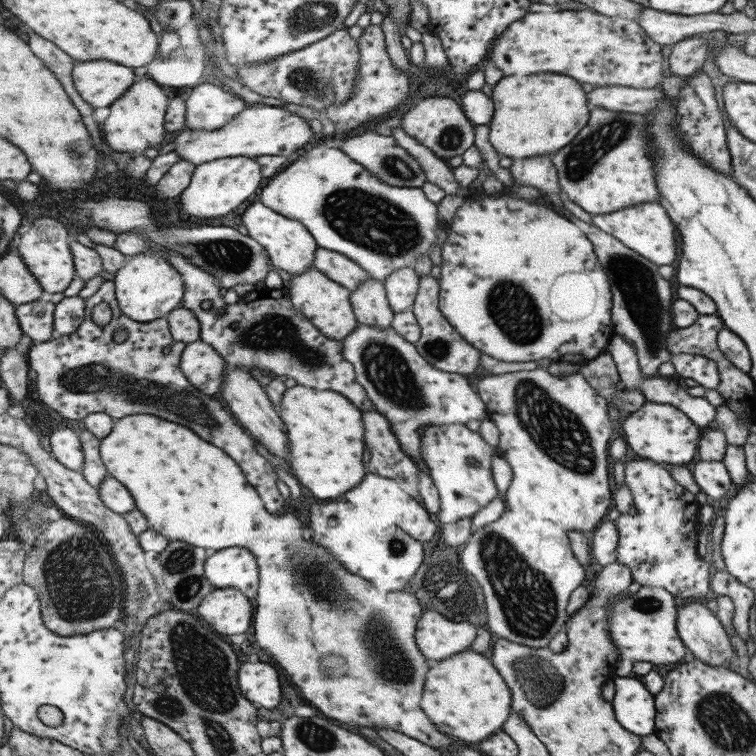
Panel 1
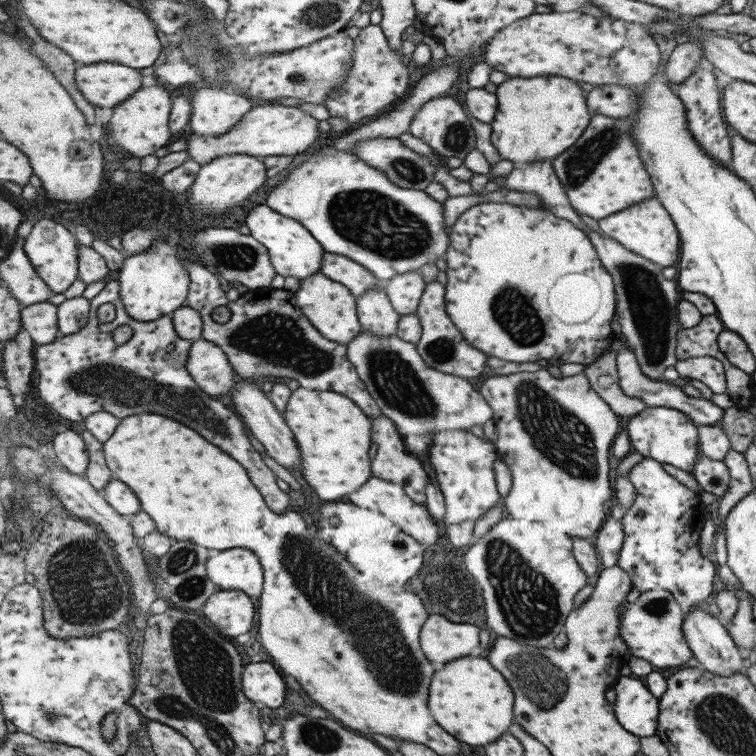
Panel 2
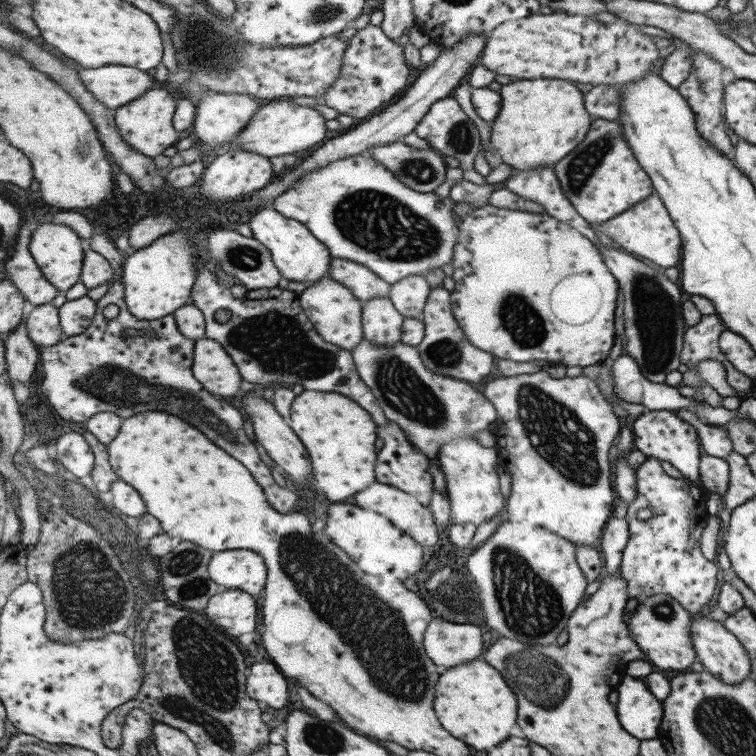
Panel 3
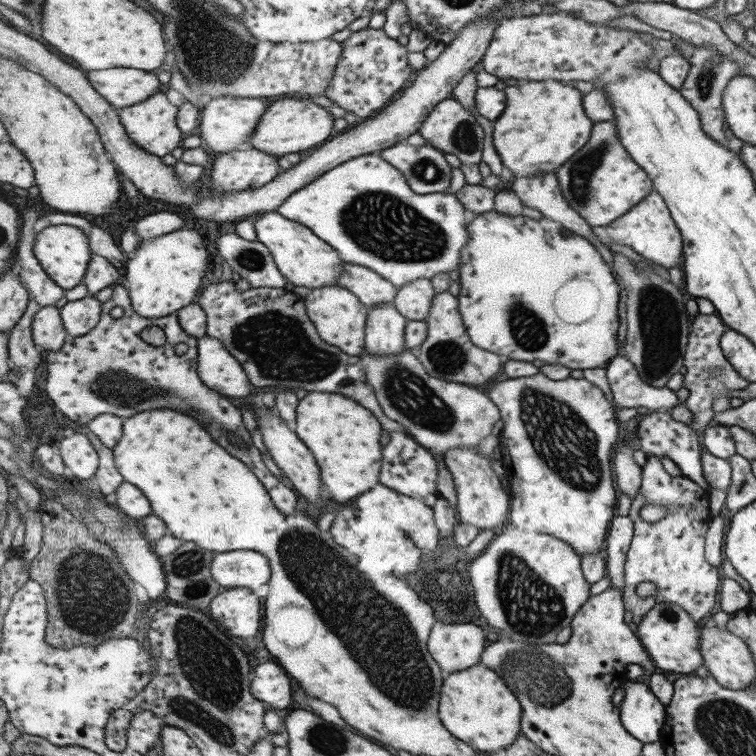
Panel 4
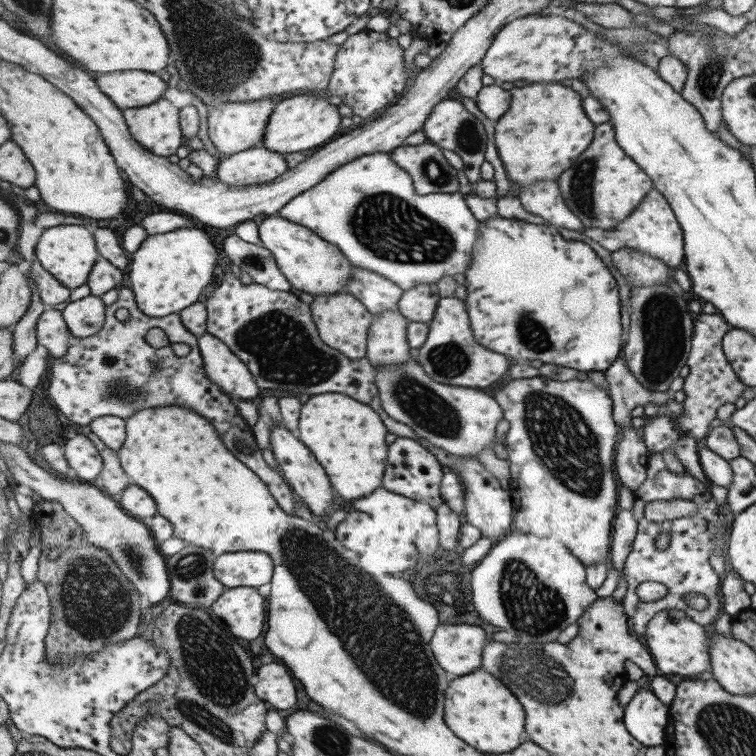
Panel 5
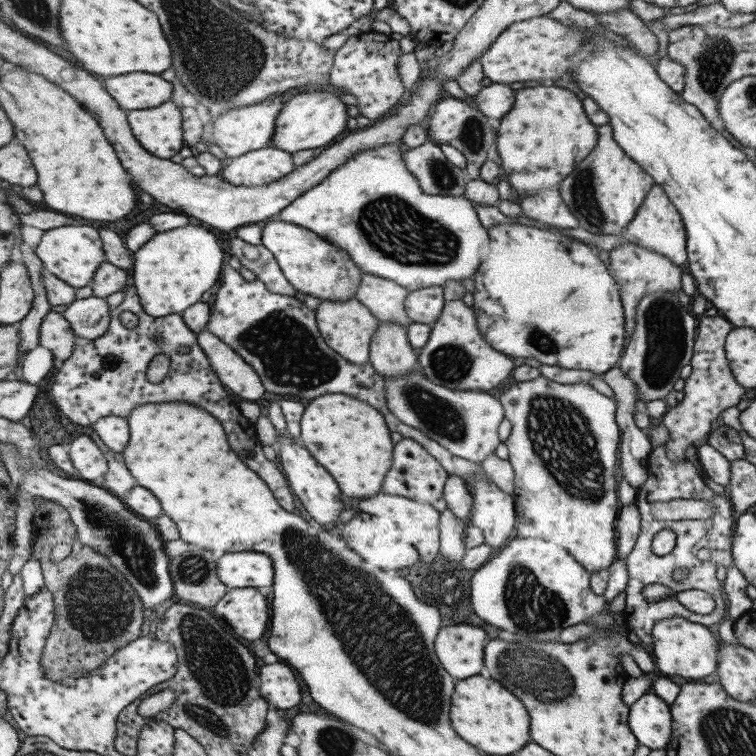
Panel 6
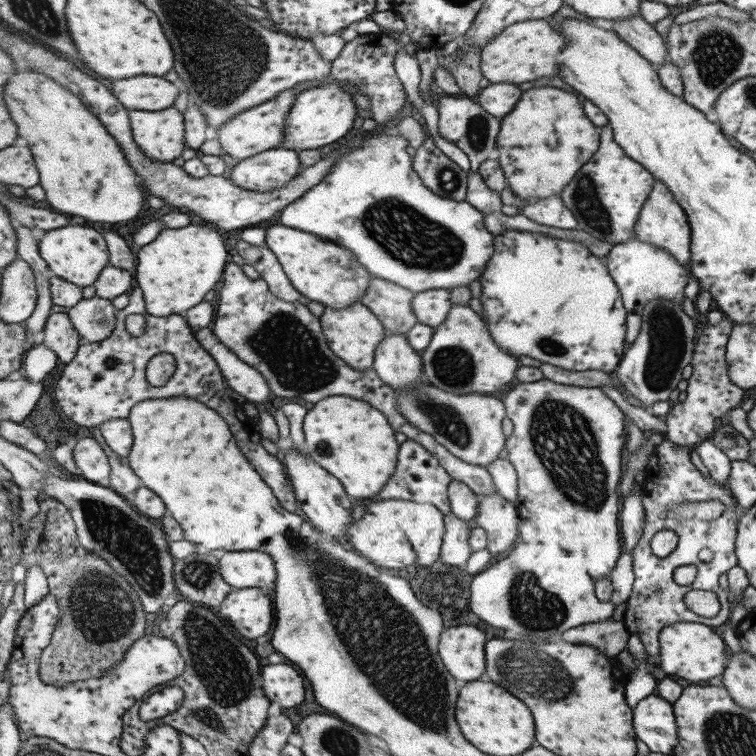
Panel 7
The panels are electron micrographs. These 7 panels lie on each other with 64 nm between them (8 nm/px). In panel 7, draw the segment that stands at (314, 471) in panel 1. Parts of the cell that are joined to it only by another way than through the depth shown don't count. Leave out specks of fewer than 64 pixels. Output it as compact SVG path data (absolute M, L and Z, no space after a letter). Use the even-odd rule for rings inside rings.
M345 395L329 396L315 404L304 420L305 442L309 456L323 468L335 472L349 496L373 500L386 486L399 462L400 444L395 440L387 416L367 401Z

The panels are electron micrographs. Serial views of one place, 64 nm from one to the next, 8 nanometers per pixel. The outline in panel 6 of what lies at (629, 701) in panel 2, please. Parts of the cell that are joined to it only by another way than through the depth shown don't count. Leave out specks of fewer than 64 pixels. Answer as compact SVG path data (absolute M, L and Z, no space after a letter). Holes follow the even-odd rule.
M649 692L631 706L629 724L640 744L653 749L666 749L673 744L674 716L671 706L658 696Z

